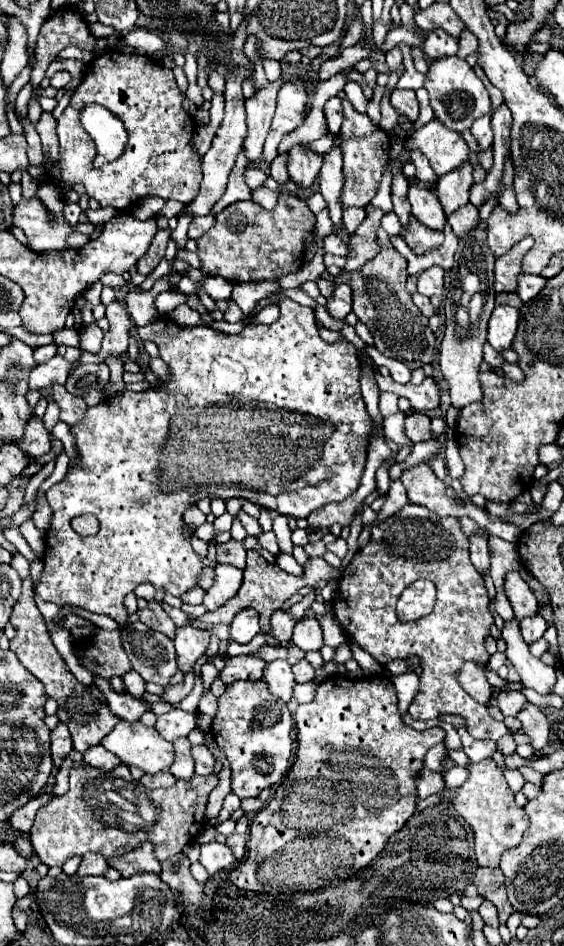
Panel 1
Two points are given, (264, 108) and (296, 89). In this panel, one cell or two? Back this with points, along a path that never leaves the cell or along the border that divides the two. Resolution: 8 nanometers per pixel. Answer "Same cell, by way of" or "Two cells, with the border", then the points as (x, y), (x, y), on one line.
Two cells, with the border (263, 157), (263, 146), (276, 110), (277, 94), (280, 87), (286, 82)

